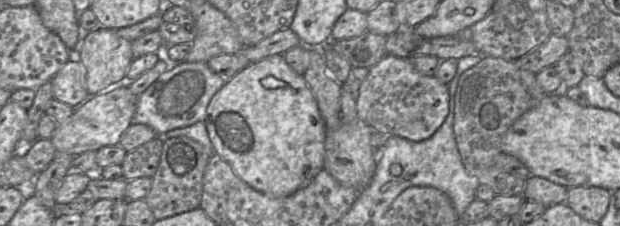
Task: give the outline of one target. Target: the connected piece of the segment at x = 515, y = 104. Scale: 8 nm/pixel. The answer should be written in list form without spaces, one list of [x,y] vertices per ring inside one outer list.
[[[483,56],[479,63],[460,76],[454,98],[453,124],[458,151],[467,172],[475,176],[480,184],[488,185],[496,195],[523,195],[526,179],[498,170],[495,167],[496,158],[502,153],[502,139],[508,129],[546,95],[549,94],[537,84],[536,74],[521,69],[514,60]]]

